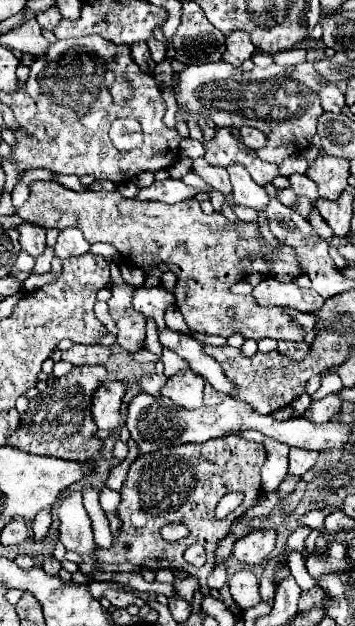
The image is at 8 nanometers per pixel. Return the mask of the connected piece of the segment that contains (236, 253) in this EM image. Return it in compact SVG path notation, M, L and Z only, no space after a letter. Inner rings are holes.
M36 180L30 184L30 198L24 206L16 210L16 214L30 224L42 228L80 228L84 238L90 244L106 242L112 244L128 264L142 268L144 272L158 268L158 264L166 264L170 272L176 274L176 306L182 312L186 324L194 332L216 334L216 336L232 336L240 332L244 338L274 338L288 342L302 342L306 332L304 328L286 316L283 307L258 306L252 298L234 296L230 286L240 282L246 276L246 270L240 270L238 264L242 260L254 262L256 256L272 258L272 276L278 280L294 280L304 274L298 258L294 258L294 250L282 242L272 248L260 234L256 222L230 222L222 214L204 214L200 204L192 200L184 200L178 204L164 202L138 202L130 198L122 198L120 192L74 192L58 182L42 182ZM234 308L235 318L228 318L228 310Z

